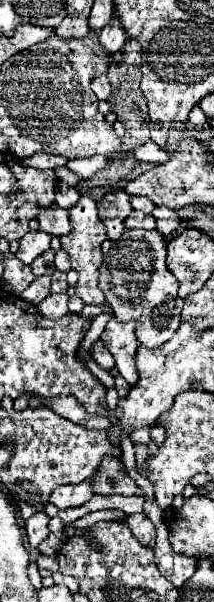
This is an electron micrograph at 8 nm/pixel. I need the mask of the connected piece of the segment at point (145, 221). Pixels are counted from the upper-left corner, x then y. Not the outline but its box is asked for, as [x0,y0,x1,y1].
[125,211,155,229]

